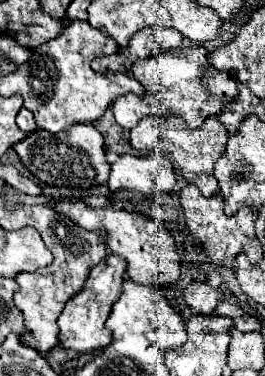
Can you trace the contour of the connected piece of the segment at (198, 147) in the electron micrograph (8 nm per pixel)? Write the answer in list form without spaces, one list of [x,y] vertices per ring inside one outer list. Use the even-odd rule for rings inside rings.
[[[147,116],[139,120],[139,124],[131,130],[131,146],[137,150],[159,150],[173,158],[175,168],[183,174],[183,178],[195,184],[203,196],[211,196],[217,192],[217,182],[213,176],[213,164],[223,152],[223,142],[227,142],[227,130],[219,122],[217,116],[209,116],[203,120],[199,128],[189,128],[179,116]]]

